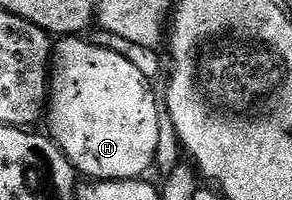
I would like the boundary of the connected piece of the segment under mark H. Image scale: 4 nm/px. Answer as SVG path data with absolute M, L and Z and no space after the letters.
M62 36L53 43L52 46L52 65L50 67L50 81L48 83L48 109L44 115L45 125L50 125L48 129L49 137L54 139L54 143L58 146L61 154L66 157L74 166L75 171L83 179L97 180L99 182L123 182L129 178L142 178L151 172L155 165L155 156L160 135L160 98L154 95L151 79L144 76L124 56L117 55L116 52L107 50L106 48L98 48L93 44L86 42L82 36Z

